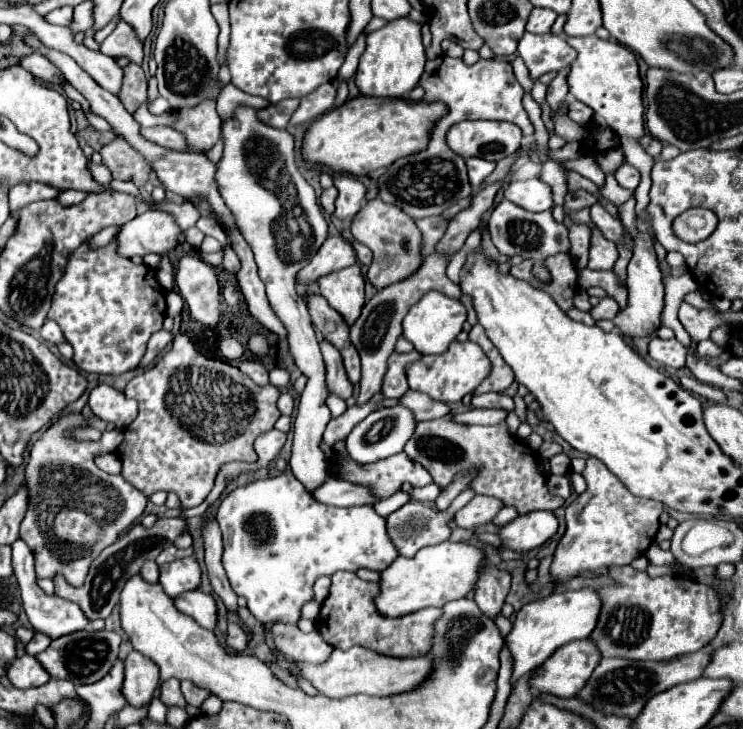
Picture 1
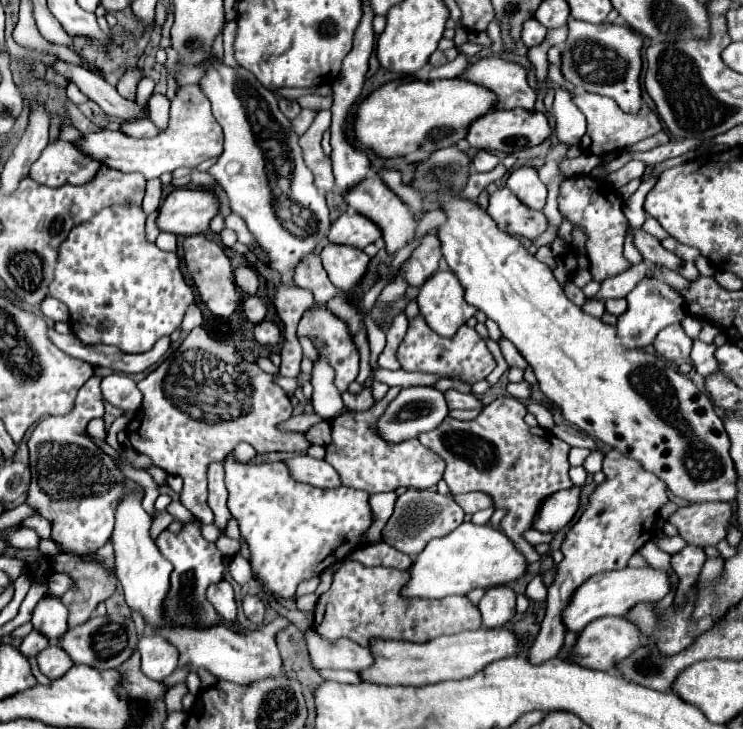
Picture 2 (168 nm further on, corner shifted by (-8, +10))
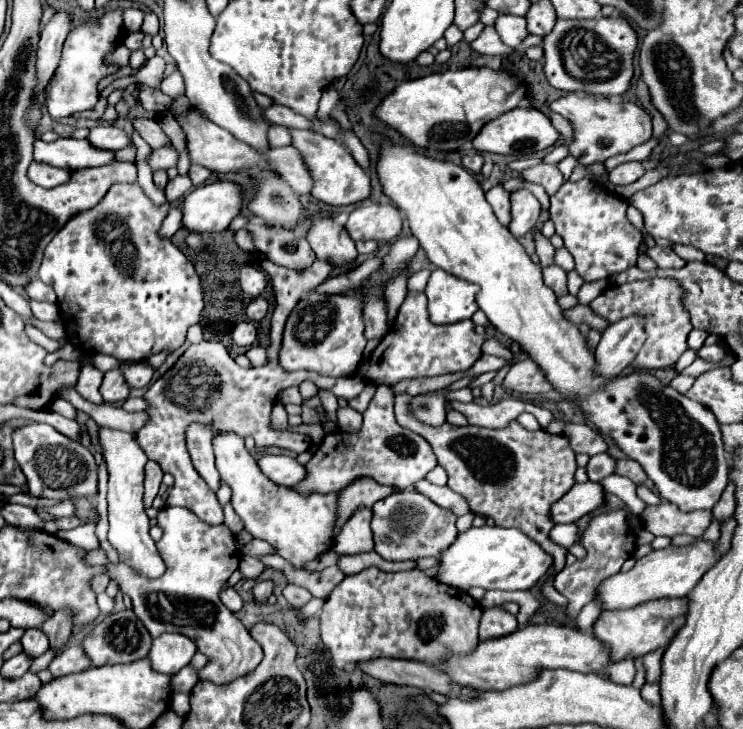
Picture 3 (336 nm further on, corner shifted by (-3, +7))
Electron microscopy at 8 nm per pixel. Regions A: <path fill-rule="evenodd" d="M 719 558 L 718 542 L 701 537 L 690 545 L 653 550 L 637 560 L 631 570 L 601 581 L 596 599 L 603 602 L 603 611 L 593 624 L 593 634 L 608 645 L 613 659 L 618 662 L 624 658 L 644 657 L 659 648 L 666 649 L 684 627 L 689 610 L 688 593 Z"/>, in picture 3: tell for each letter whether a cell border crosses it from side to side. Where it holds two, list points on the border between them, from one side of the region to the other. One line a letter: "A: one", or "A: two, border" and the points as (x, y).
A: two, border (686, 597), (674, 596), (671, 598), (649, 599), (637, 606), (603, 611)

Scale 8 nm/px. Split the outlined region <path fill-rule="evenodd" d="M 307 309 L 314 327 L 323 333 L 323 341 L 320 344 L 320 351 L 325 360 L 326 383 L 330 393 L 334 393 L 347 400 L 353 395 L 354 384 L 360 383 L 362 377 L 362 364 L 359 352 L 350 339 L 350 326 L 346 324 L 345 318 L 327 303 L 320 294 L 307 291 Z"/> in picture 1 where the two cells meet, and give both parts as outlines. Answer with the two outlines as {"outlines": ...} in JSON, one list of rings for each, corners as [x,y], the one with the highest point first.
{"outlines":[[[[307,291],[307,309],[314,327],[323,333],[323,338],[333,342],[341,352],[349,381],[360,383],[362,364],[359,352],[350,339],[350,326],[345,318],[327,303],[320,294]]],[[[326,338],[321,341],[320,351],[325,360],[326,383],[328,383],[329,392],[341,399],[349,399],[354,392],[354,383],[349,381],[341,352],[333,342]]]]}

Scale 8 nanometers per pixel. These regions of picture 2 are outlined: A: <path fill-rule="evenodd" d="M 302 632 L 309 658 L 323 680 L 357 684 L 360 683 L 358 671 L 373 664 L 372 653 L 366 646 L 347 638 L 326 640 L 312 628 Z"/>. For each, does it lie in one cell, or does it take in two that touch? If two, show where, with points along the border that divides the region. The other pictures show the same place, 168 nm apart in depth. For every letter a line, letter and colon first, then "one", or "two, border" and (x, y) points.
A: two, border (317, 669), (350, 669), (357, 672)

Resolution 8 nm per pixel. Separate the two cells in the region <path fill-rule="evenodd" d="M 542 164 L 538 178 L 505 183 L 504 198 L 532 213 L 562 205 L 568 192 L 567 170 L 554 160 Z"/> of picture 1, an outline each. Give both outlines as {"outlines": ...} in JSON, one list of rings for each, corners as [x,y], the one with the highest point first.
{"outlines":[[[[554,160],[542,162],[542,164],[541,174],[539,174],[538,178],[541,178],[546,185],[551,187],[553,197],[552,207],[562,205],[568,192],[566,180],[567,170]]],[[[530,178],[526,181],[511,180],[505,183],[504,195],[510,203],[515,203],[532,213],[551,210],[553,206],[551,187],[546,185],[541,178]]]]}

